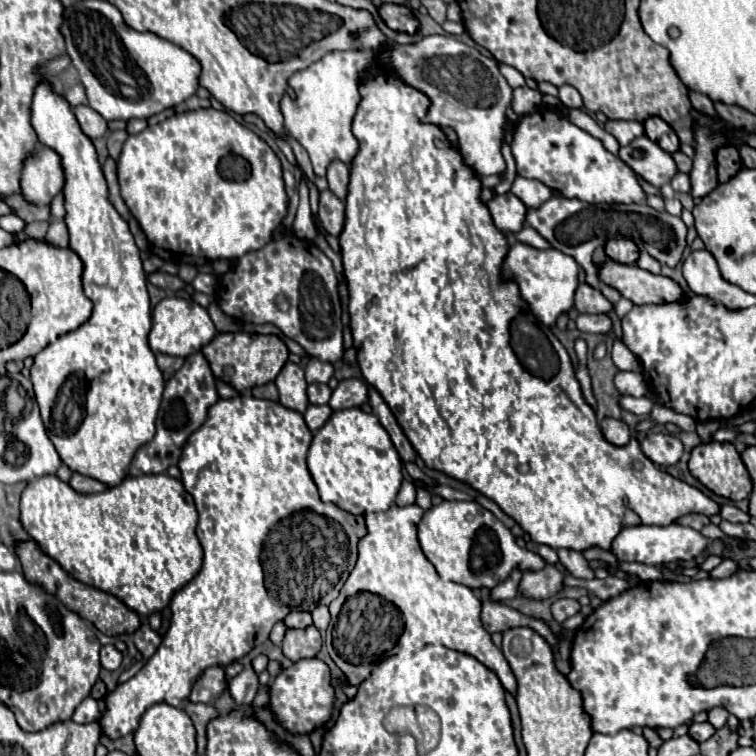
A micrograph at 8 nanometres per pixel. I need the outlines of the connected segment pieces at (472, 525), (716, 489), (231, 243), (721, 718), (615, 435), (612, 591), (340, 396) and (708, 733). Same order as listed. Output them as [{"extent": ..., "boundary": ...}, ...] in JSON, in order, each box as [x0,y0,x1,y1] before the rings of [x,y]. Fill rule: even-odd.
[{"extent":[418,501,546,591],"boundary":[[[442,501],[440,505],[430,507],[418,525],[418,539],[424,555],[436,567],[442,579],[462,583],[472,591],[496,587],[498,583],[506,581],[510,571],[516,567],[526,573],[540,571],[546,565],[536,551],[518,547],[512,533],[502,523],[494,521],[490,511],[468,501]],[[468,513],[474,515],[468,519]]]},{"extent":[688,441,752,501],"boundary":[[[716,441],[700,443],[690,453],[688,469],[704,487],[708,487],[712,493],[716,493],[720,497],[740,501],[740,499],[746,499],[752,491],[752,481],[746,471],[746,465],[742,463],[740,453],[736,451],[736,447],[732,443],[716,443]]]},{"extent":[118,107,288,267],"boundary":[[[212,107],[186,111],[186,113],[174,115],[174,117],[168,117],[162,123],[146,127],[138,135],[130,135],[118,157],[118,183],[120,183],[120,195],[122,195],[124,203],[128,205],[128,209],[132,211],[132,215],[136,217],[136,221],[140,223],[144,235],[152,247],[152,253],[156,253],[158,257],[162,257],[166,261],[174,261],[178,265],[188,263],[188,265],[202,267],[202,265],[218,261],[218,259],[240,259],[248,251],[258,251],[272,239],[274,229],[282,223],[282,219],[286,217],[286,211],[288,211],[288,195],[286,195],[286,187],[284,187],[284,179],[282,179],[282,165],[280,165],[280,159],[276,157],[276,153],[268,147],[266,141],[262,141],[254,131],[246,129],[242,123],[238,123],[232,115],[228,115],[226,111],[216,111]]]},{"extent":[708,707,728,729],"boundary":[[[714,707],[708,711],[708,721],[718,729],[718,727],[724,727],[726,725],[726,719],[728,719],[728,711],[724,707]]]},{"extent":[600,417,630,445],"boundary":[[[606,417],[600,421],[600,427],[602,427],[602,433],[604,437],[614,443],[614,445],[626,445],[630,441],[630,429],[624,421],[620,419],[612,419],[612,417]]]},{"extent":[564,575,630,601],"boundary":[[[568,575],[564,579],[564,585],[568,585],[568,587],[584,587],[584,589],[590,591],[590,594],[602,599],[602,601],[612,599],[612,597],[620,595],[622,591],[626,591],[630,587],[628,581],[624,581],[620,577],[612,577],[612,575],[608,575],[606,579],[594,578],[592,580],[574,579],[574,577]]]},{"extent":[328,379,368,411],"boundary":[[[346,379],[340,381],[338,387],[332,391],[332,397],[328,401],[332,411],[338,409],[350,409],[350,407],[360,407],[368,401],[368,387],[364,381],[358,379]]]},{"extent":[688,723,714,743],"boundary":[[[690,723],[690,729],[688,729],[688,735],[698,741],[698,743],[704,743],[706,739],[710,739],[714,735],[714,727],[710,723]]]}]

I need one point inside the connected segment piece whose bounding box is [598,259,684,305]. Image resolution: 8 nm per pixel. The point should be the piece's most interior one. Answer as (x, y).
(640, 286)

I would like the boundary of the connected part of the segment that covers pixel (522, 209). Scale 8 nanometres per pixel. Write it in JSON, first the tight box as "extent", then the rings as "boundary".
{"extent":[486,195,526,233],"boundary":[[[494,195],[486,203],[494,225],[504,231],[504,233],[516,233],[524,227],[524,215],[526,215],[526,205],[514,195]]]}

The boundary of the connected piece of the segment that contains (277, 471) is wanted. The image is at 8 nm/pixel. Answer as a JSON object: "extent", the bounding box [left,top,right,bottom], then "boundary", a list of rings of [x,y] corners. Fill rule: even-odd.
{"extent":[100,395,366,739],"boundary":[[[240,395],[238,399],[220,399],[210,407],[206,423],[188,439],[178,463],[182,483],[194,497],[200,515],[196,533],[204,549],[204,565],[170,601],[172,623],[156,653],[132,679],[106,695],[106,707],[100,715],[104,735],[118,739],[134,733],[148,707],[156,703],[178,707],[188,699],[192,685],[208,667],[240,661],[248,651],[262,645],[274,623],[284,621],[290,611],[314,611],[318,605],[330,605],[338,597],[346,577],[354,569],[356,547],[366,535],[366,525],[364,517],[320,501],[306,467],[310,441],[312,431],[304,415],[282,407],[282,403]]]}

